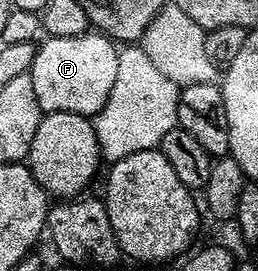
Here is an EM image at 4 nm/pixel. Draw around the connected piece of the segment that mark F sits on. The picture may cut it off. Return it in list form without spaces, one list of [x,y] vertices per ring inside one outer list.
[[[85,32],[78,36],[62,36],[61,38],[45,37],[43,41],[36,47],[36,55],[34,56],[34,64],[30,71],[32,75],[32,83],[34,84],[34,96],[38,100],[38,108],[44,114],[53,114],[54,112],[74,112],[75,114],[82,114],[85,116],[94,116],[104,107],[106,100],[110,100],[110,88],[114,88],[114,76],[118,72],[118,46],[113,39],[109,38],[107,34],[99,32]]]

